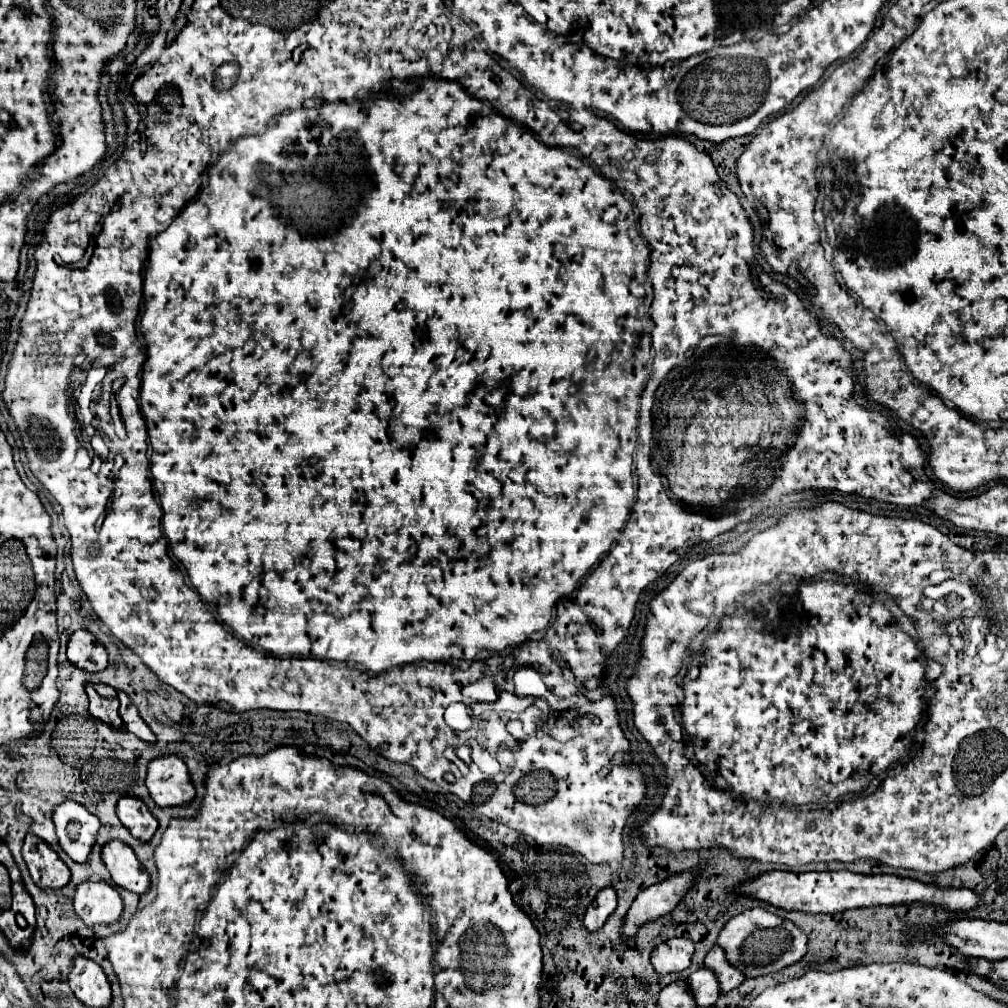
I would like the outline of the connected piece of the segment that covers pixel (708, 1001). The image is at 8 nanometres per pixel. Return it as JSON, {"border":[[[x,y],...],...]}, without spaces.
{"border":[[[701,967],[689,975],[689,987],[697,999],[697,1007],[711,1007],[721,995],[721,985],[715,973],[707,967]]]}

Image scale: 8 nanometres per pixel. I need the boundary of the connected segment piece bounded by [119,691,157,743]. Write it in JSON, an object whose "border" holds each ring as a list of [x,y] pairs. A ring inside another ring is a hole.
{"border":[[[119,691],[119,701],[121,701],[119,715],[123,719],[125,729],[129,729],[129,733],[133,733],[135,737],[141,737],[141,741],[155,743],[157,741],[155,739],[155,733],[149,729],[149,725],[145,725],[145,721],[137,713],[137,707],[131,703],[131,699],[123,691]]]}

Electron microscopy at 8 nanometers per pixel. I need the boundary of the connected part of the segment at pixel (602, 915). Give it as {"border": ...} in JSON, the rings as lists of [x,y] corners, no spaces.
{"border":[[[605,887],[597,893],[597,897],[593,899],[593,903],[587,907],[585,911],[585,927],[589,931],[595,931],[599,929],[607,917],[615,911],[615,905],[617,905],[617,893],[613,887]]]}

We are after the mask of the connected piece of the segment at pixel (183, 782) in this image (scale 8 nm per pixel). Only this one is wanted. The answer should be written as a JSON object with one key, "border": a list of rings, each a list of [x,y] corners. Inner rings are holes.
{"border":[[[175,755],[153,759],[145,785],[157,807],[183,807],[195,799],[187,765]]]}

